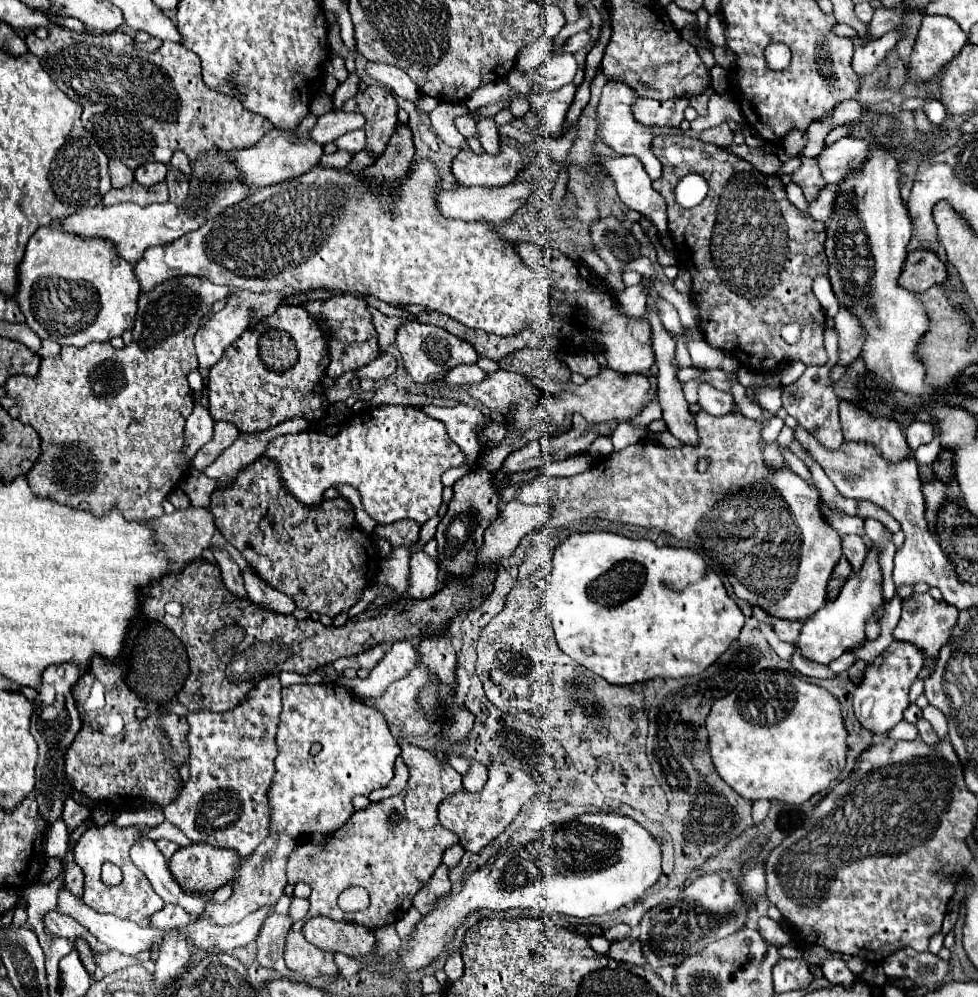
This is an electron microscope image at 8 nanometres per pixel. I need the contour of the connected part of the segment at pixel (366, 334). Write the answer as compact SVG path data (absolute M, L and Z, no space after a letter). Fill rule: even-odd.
M334 295L326 301L308 301L302 303L302 307L320 323L320 329L324 331L324 337L328 341L328 353L330 353L330 365L326 369L326 375L336 379L346 371L356 371L364 365L368 365L372 359L378 357L378 339L372 325L372 317L368 313L368 305L364 299L354 295Z

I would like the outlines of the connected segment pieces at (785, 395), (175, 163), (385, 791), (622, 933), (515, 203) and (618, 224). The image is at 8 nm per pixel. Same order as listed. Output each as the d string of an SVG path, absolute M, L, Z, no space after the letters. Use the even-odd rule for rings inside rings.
M834 329L824 333L824 347L828 353L828 361L818 367L806 367L804 375L798 381L782 389L782 401L784 401L784 409L788 411L788 415L794 417L808 433L812 433L820 445L824 445L826 449L840 449L844 439L842 439L840 421L838 421L838 397L832 391L834 383L830 381L830 369L838 361L838 343L836 343Z
M176 151L176 153L172 155L172 159L170 159L170 167L172 167L172 169L178 169L178 171L182 171L182 173L186 173L186 175L192 173L192 169L190 169L190 161L188 161L188 157L186 157L182 151Z
M398 759L396 761L396 773L394 773L394 779L390 781L390 785L370 793L370 801L382 801L382 799L386 799L390 795L398 795L406 787L406 783L408 783L408 769L406 769L404 761Z
M614 925L614 927L606 929L602 935L604 935L608 941L618 941L618 939L630 937L630 935L632 935L632 929L630 929L628 925Z
M510 183L504 187L458 187L458 189L450 189L450 191L438 189L436 191L436 205L438 205L438 211L450 219L486 221L490 225L500 225L508 217L512 217L516 213L516 209L520 209L522 201L528 199L528 195L534 189L536 187L532 187L528 183Z
M616 217L600 219L592 223L592 247L600 259L608 265L608 275L604 277L606 285L614 295L624 291L624 281L620 271L640 255L640 243L628 231L628 227Z

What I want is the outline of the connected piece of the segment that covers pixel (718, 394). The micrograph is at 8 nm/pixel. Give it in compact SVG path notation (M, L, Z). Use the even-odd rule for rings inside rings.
M700 383L698 385L698 405L702 411L710 415L728 415L730 407L734 405L734 399L732 399L732 393L718 391L708 383Z

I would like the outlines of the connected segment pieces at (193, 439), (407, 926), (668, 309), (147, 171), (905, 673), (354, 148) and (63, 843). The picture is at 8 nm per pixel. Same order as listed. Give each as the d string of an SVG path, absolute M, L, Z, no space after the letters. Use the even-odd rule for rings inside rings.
M196 405L184 427L184 453L190 463L198 453L198 449L206 445L206 441L210 441L212 435L214 435L214 419L210 417L206 407Z
M410 907L408 911L404 912L404 915L400 917L400 921L396 923L396 931L398 931L400 939L408 939L410 933L414 933L414 929L418 927L418 921L420 921L422 917L414 907Z
M662 299L662 301L656 303L656 307L658 307L660 317L662 317L662 323L664 323L664 327L666 327L666 331L668 331L670 335L676 335L676 333L682 333L682 331L684 331L684 327L680 325L678 313L676 313L676 309L674 309L670 303L666 303L666 301Z
M152 161L152 163L146 163L142 167L138 167L134 171L134 179L146 187L152 187L160 181L166 179L166 173L168 173L168 167L164 163L158 163L158 161Z
M896 641L894 651L886 651L876 663L868 665L862 681L854 691L854 713L856 719L872 733L888 733L898 721L902 721L904 709L910 705L910 685L916 681L924 665L924 653L908 641Z
M358 129L358 131L350 131L350 133L344 133L342 137L338 137L334 143L338 147L338 151L350 151L352 155L354 153L360 153L364 149L364 131Z
M60 819L56 823L52 823L46 831L46 839L44 839L44 847L46 847L46 855L48 857L56 857L56 859L64 859L64 855L68 853L68 845L70 845L70 837L72 837L72 829L66 827L66 823Z

